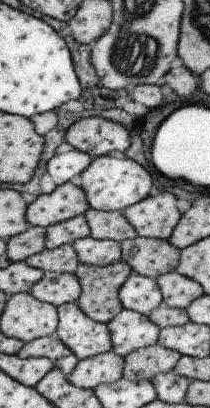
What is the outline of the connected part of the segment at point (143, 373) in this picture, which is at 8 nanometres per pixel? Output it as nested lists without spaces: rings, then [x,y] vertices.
[[[158,343],[155,346],[138,350],[126,356],[124,375],[126,379],[133,382],[153,380],[158,374],[176,370],[181,357],[179,351]]]

